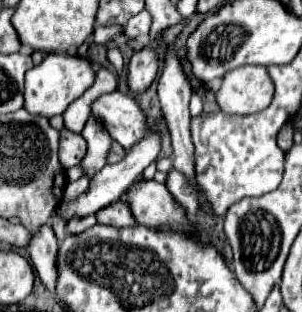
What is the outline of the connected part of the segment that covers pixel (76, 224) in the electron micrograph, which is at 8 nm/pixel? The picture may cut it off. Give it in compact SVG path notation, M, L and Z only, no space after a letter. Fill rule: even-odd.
M84 217L84 219L72 219L68 225L66 225L66 233L70 235L80 235L80 231L86 231L88 227L96 225L96 217Z

